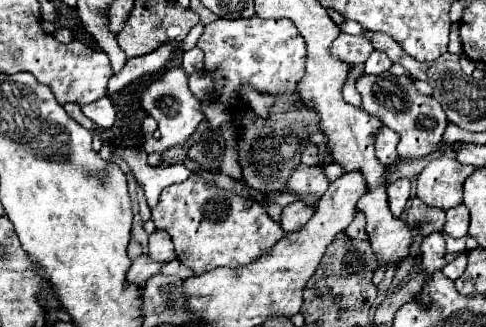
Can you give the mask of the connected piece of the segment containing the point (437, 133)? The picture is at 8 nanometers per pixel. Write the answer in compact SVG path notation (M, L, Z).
M391 72L363 74L357 78L357 92L363 98L361 108L379 118L385 126L389 126L401 136L397 146L401 158L419 158L437 150L445 150L447 146L455 146L455 144L443 144L447 118L441 104L435 102L431 96L419 94L409 76L393 76Z

